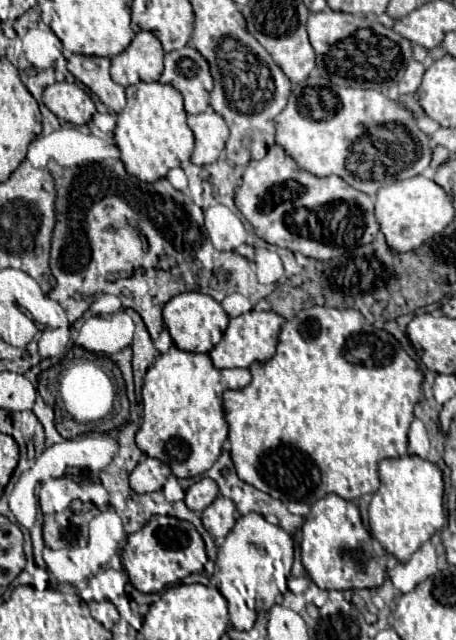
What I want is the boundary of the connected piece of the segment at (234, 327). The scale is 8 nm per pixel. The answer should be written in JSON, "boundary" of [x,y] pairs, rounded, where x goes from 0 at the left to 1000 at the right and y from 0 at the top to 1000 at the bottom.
{"boundary":[[[550,484],[520,497],[507,497],[485,534],[458,550],[467,569],[476,575],[546,575],[555,566],[590,563],[603,553],[607,528],[621,503],[625,500],[612,491],[581,484]]]}

